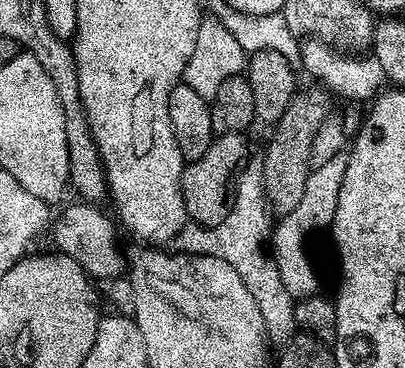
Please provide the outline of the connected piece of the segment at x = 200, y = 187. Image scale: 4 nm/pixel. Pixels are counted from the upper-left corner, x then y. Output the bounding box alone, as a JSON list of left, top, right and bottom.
[180,134,250,228]

